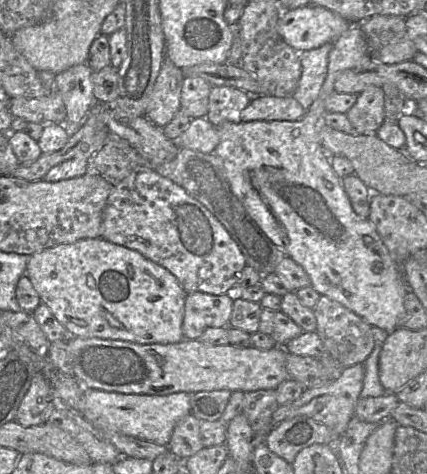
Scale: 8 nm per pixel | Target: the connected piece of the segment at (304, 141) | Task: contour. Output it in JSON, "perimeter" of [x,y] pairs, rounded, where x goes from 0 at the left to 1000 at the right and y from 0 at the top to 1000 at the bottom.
{"perimeter":[[[843,53],[822,55],[782,86],[782,93],[768,114],[763,167],[752,184],[745,205],[705,251],[696,255],[585,255],[560,259],[527,255],[515,264],[504,266],[513,281],[515,295],[499,323],[513,329],[520,338],[527,357],[527,371],[543,407],[569,430],[588,460],[607,475],[635,508],[653,525],[658,525],[670,540],[677,540],[710,563],[728,591],[728,603],[749,620],[749,624],[763,624],[775,633],[792,637],[801,646],[829,658],[834,665],[843,667],[867,688],[918,700],[939,688],[946,662],[946,631],[960,610],[946,589],[939,561],[934,561],[913,538],[876,473],[862,460],[848,460],[829,447],[820,420],[801,390],[801,382],[778,357],[770,327],[754,312],[747,291],[747,278],[759,264],[756,249],[766,238],[761,230],[763,211],[782,194],[782,173],[787,165],[803,150],[836,141],[848,133],[859,133],[867,127],[871,124],[864,118],[862,93],[852,68],[843,61]]]}

